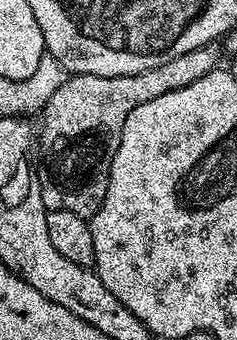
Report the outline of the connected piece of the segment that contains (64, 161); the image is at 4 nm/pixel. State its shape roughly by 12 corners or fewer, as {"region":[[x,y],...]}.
{"region":[[216,44],[135,75],[66,76],[43,106],[46,210],[92,219],[139,103],[218,68]]}

